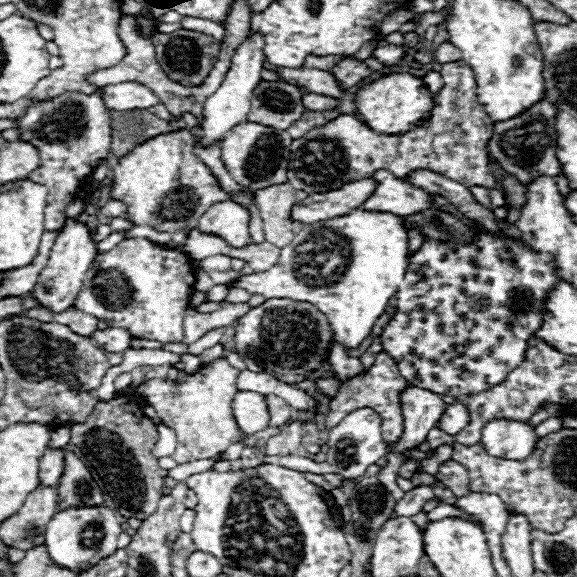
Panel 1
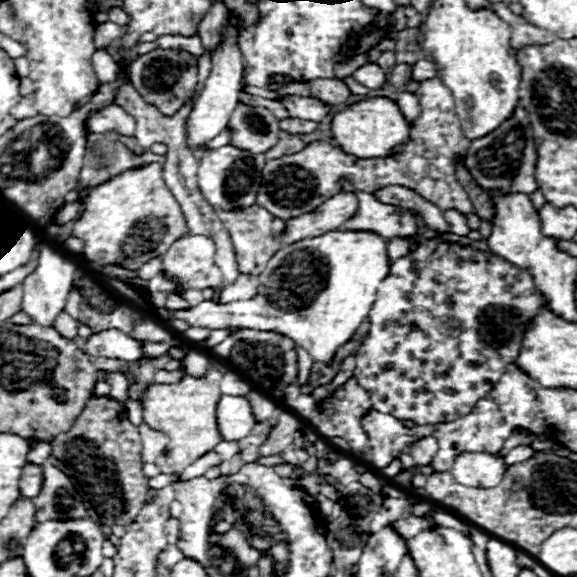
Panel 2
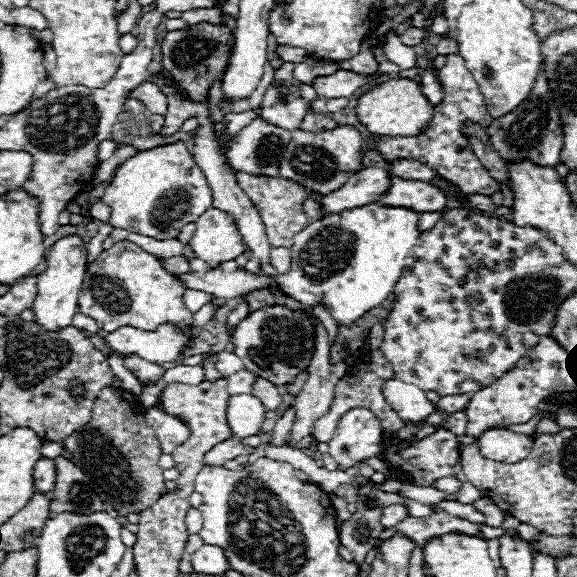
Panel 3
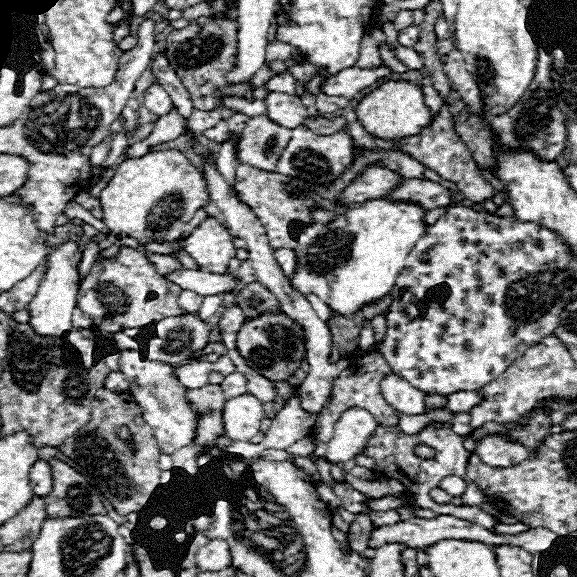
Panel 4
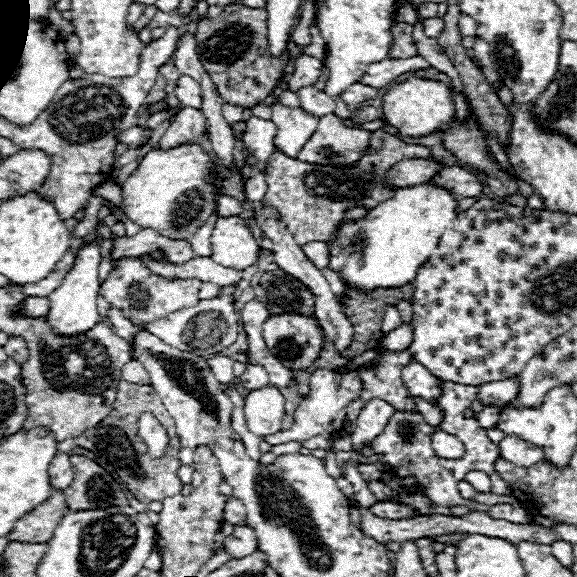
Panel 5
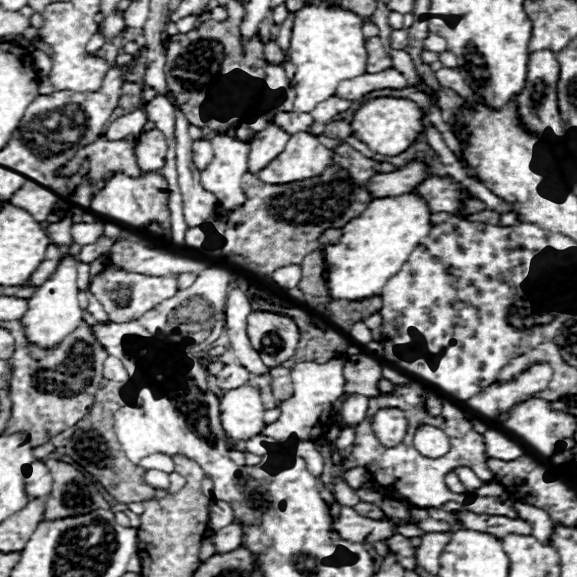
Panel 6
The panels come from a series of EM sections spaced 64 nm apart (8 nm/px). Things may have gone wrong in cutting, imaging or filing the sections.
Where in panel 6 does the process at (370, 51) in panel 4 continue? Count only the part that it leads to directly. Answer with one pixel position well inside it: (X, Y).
(378, 60)

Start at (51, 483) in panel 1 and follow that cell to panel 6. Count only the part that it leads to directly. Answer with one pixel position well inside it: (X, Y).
(38, 483)

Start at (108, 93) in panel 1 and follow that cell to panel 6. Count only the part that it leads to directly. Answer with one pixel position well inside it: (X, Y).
(161, 112)

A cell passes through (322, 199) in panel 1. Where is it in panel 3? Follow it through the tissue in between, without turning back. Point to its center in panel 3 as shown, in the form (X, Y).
(367, 186)

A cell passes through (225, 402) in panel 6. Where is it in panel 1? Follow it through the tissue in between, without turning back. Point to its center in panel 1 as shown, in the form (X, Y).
(251, 413)

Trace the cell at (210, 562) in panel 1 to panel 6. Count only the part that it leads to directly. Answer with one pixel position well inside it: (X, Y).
(232, 537)

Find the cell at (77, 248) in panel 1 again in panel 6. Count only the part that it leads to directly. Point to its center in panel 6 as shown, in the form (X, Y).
(55, 312)

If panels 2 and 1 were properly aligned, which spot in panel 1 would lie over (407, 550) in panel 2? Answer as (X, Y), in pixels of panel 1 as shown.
(421, 546)

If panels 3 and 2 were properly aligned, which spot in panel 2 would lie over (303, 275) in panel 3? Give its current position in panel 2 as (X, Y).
(275, 302)

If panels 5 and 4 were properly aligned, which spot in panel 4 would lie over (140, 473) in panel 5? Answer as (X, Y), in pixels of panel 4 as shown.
(117, 483)

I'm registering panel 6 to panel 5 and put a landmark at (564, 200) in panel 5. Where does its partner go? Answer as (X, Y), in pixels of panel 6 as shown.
(533, 216)

